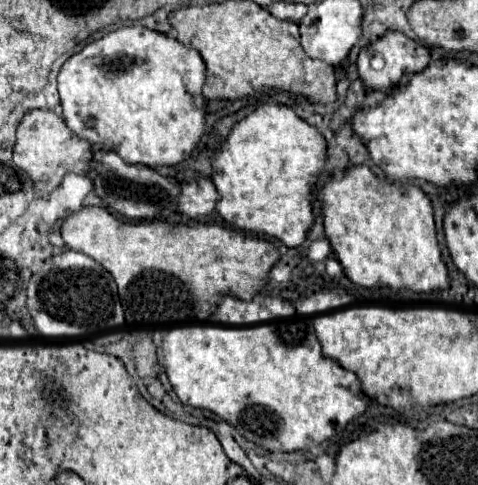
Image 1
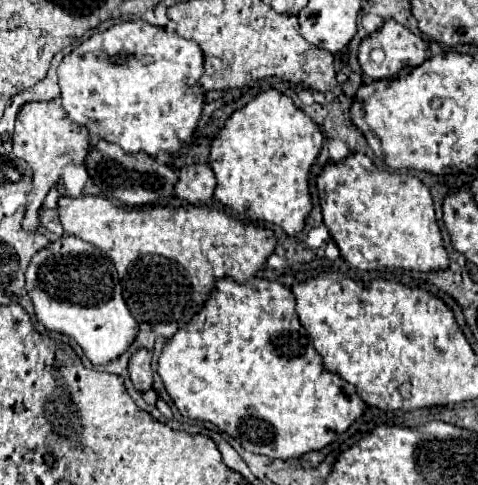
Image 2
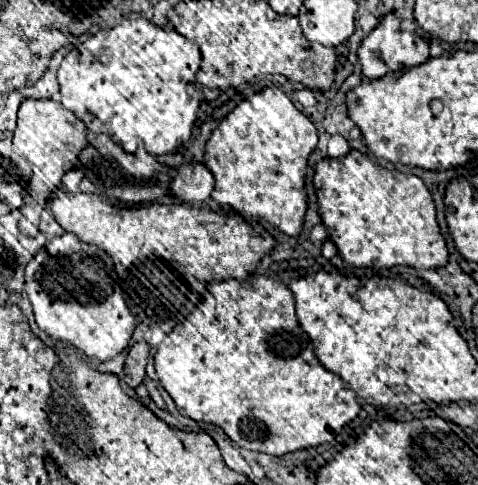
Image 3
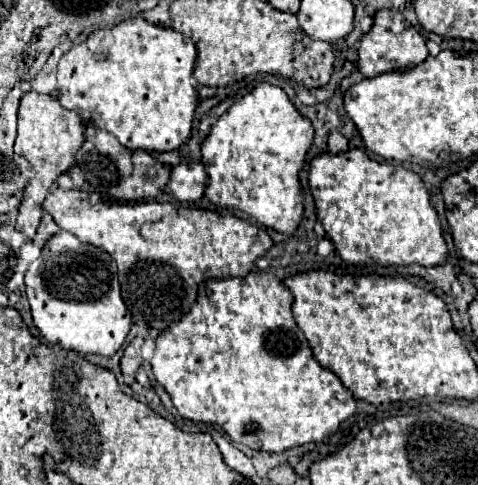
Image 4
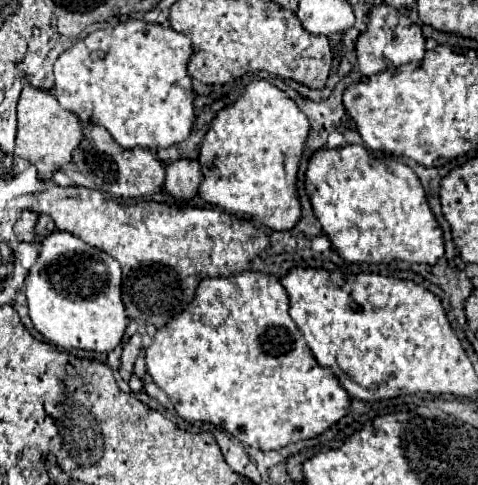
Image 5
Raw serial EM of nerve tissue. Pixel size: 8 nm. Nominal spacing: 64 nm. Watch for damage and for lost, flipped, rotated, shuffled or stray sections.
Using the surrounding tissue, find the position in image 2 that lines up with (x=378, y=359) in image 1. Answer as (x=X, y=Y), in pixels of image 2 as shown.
(x=378, y=370)

